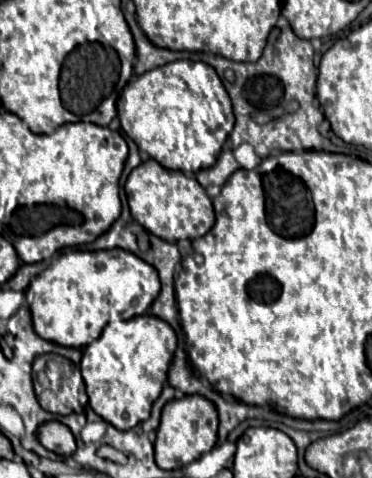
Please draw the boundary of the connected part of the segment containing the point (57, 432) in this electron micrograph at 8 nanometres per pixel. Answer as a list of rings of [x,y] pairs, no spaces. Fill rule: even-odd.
[[[61,421],[41,423],[39,429],[37,429],[37,439],[45,449],[49,449],[49,451],[53,451],[57,455],[67,455],[69,457],[77,447],[73,433]]]

